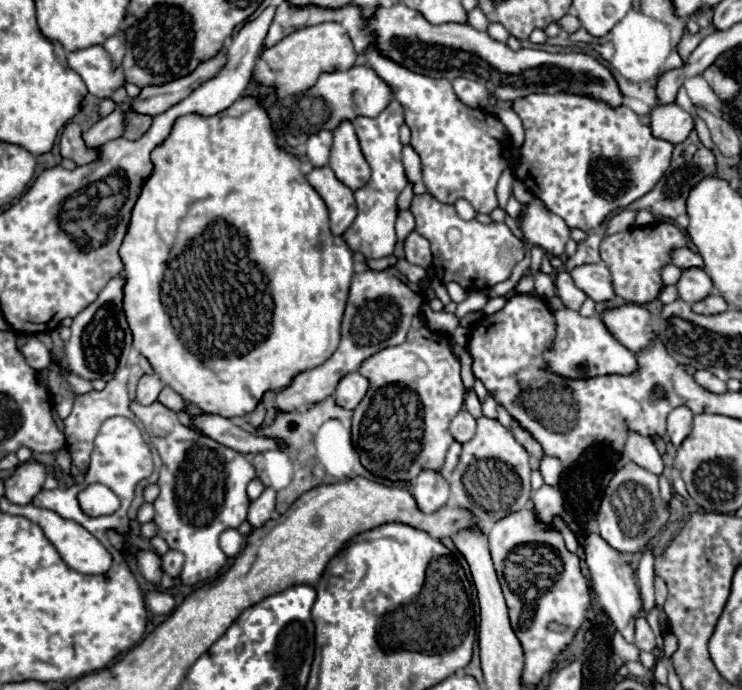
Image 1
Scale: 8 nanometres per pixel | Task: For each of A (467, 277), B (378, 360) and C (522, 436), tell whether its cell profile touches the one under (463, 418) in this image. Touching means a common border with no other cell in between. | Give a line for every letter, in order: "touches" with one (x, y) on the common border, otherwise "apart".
A: apart
B: touches (449, 424)
C: apart

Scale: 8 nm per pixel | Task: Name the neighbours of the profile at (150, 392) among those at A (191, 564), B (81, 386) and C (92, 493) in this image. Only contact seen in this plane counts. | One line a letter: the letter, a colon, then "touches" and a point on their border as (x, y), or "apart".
A: touches (144, 404)
B: apart
C: apart

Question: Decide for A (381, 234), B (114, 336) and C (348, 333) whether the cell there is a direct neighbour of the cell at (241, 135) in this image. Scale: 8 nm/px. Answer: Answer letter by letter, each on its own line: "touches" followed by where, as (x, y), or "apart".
A: touches (348, 245)
B: touches (124, 312)
C: touches (338, 343)

